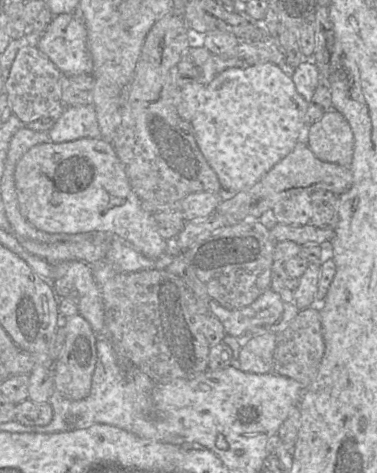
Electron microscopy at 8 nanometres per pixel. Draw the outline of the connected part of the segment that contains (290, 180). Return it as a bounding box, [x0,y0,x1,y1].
[216,142,352,225]

